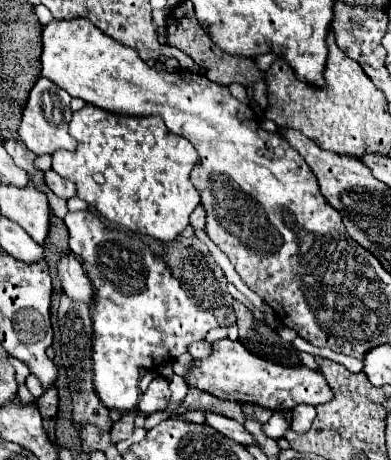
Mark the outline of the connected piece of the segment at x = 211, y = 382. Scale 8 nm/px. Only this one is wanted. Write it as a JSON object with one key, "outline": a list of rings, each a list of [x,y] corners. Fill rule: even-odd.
{"outline":[[[228,338],[216,340],[212,344],[212,352],[204,360],[194,360],[192,370],[184,376],[190,388],[198,388],[210,392],[220,400],[232,400],[242,404],[258,404],[270,408],[274,412],[292,410],[298,404],[324,404],[332,398],[332,390],[328,388],[324,376],[306,366],[284,368],[264,358],[250,354],[238,340],[232,342]]]}

